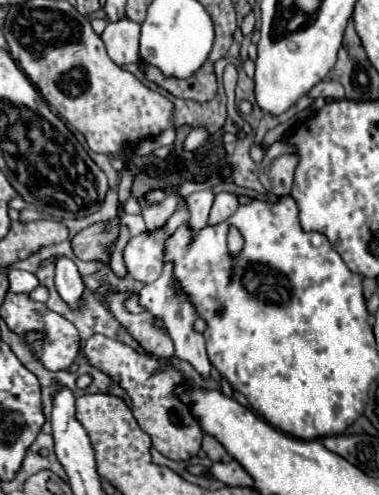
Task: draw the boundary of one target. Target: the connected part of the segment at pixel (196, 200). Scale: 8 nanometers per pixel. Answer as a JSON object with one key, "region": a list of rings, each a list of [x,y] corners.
{"region":[[[191,193],[185,199],[185,205],[189,209],[187,227],[191,231],[201,231],[207,225],[207,217],[213,205],[213,193]]]}

